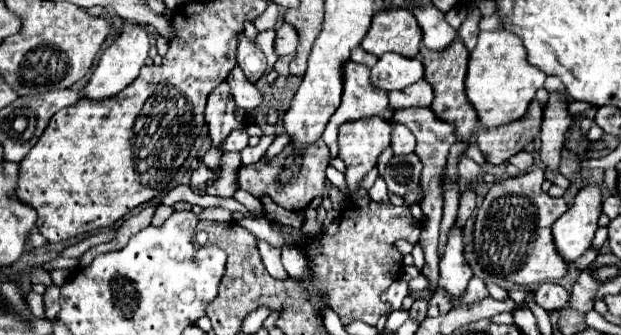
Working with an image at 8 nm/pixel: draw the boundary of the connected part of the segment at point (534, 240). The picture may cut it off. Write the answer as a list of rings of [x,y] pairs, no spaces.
[[[534,167],[518,177],[498,181],[484,197],[484,203],[480,205],[474,219],[472,247],[478,265],[486,273],[528,287],[546,281],[558,281],[566,275],[568,265],[558,255],[552,241],[552,223],[568,211],[568,205],[562,197],[548,197],[540,187],[542,183],[544,169]]]

